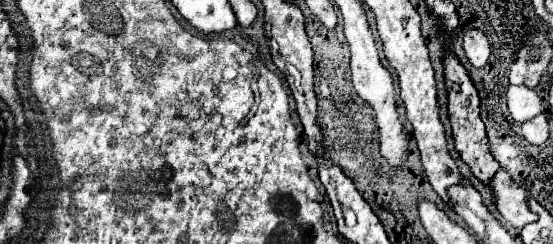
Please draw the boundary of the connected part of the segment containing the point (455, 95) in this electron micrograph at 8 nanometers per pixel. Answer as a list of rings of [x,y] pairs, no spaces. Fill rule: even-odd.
[[[451,52],[445,54],[445,86],[447,86],[447,98],[449,98],[449,120],[453,126],[453,140],[455,140],[455,148],[461,156],[461,160],[471,168],[473,176],[479,178],[485,186],[489,186],[491,178],[495,176],[495,172],[501,168],[495,158],[489,152],[489,144],[487,144],[487,134],[485,134],[485,124],[479,116],[479,96],[477,90],[469,78],[469,74],[465,72],[465,68],[459,64],[457,58],[453,58]]]

